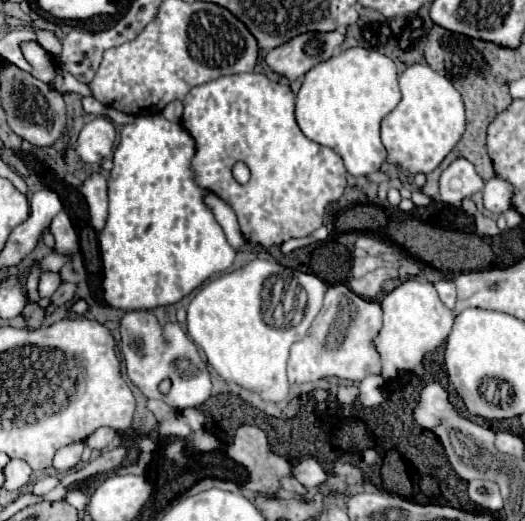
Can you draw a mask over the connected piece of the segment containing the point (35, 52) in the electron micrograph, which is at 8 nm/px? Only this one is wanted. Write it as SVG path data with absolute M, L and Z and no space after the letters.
M37 42L23 44L23 54L33 64L31 74L37 76L39 80L47 82L49 86L53 86L53 82L51 82L53 80L53 62L51 62L51 56Z

